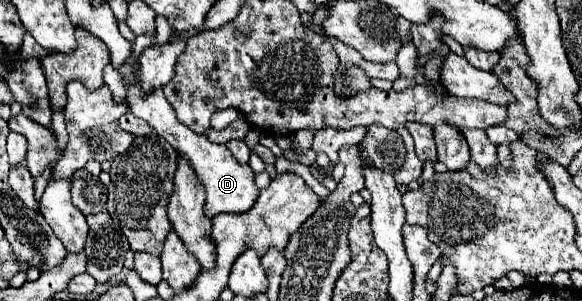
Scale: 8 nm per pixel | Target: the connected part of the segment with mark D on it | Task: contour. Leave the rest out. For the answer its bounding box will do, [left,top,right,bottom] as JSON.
[129,80,259,218]

